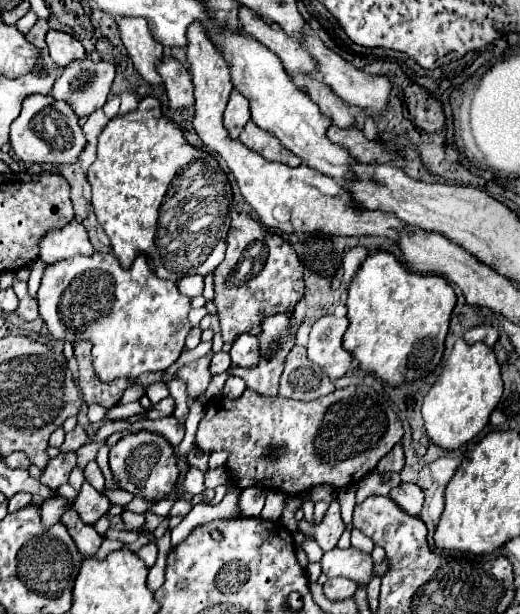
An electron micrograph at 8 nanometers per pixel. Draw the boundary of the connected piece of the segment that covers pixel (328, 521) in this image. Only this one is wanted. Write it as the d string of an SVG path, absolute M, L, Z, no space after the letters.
M334 498L330 502L330 508L328 508L328 512L326 512L326 516L324 516L324 520L320 524L313 525L302 519L298 522L298 527L299 531L305 534L312 534L314 540L322 546L324 552L332 550L338 544L338 540L340 540L340 536L342 536L342 532L346 528L344 522L342 522L342 516L340 516L338 498Z

